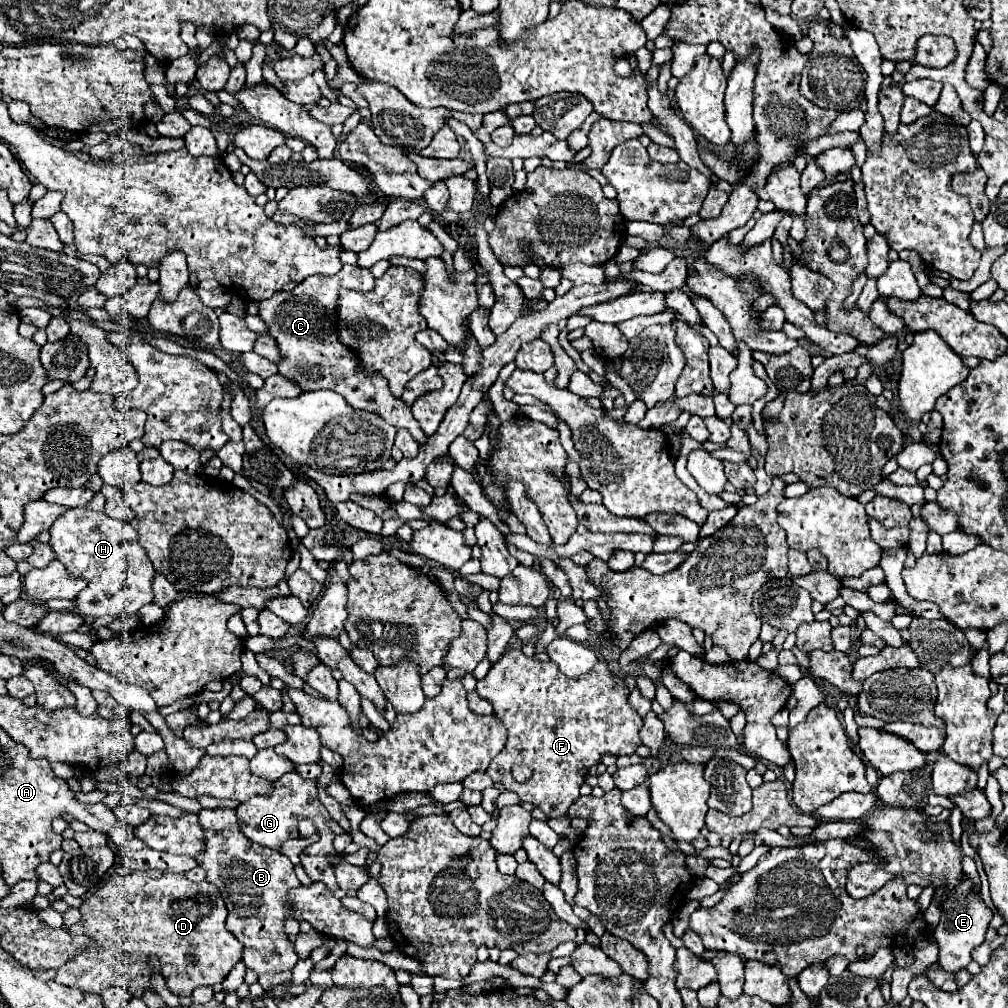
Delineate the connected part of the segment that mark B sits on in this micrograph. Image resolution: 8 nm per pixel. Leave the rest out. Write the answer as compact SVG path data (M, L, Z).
M202 808L198 822L204 828L204 854L196 860L206 870L206 882L214 884L228 908L226 930L244 944L244 964L256 974L286 972L300 960L294 944L284 932L284 922L292 916L288 890L302 886L294 874L294 864L278 850L254 844L244 838L236 822L234 808Z

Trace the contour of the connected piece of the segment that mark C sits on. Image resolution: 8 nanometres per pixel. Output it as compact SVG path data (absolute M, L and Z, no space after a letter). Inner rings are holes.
M344 264L342 270L334 276L310 276L290 292L276 292L272 298L260 300L258 316L266 322L268 334L278 344L280 362L276 366L280 376L298 382L304 392L328 388L344 394L350 406L378 414L396 430L406 428L412 438L424 446L428 436L414 420L410 408L388 390L388 382L384 382L380 374L364 374L364 370L360 370L360 362L356 362L356 354L352 354L352 350L348 350L348 346L336 338L336 306L340 290L370 292L374 284L376 278L370 270Z

